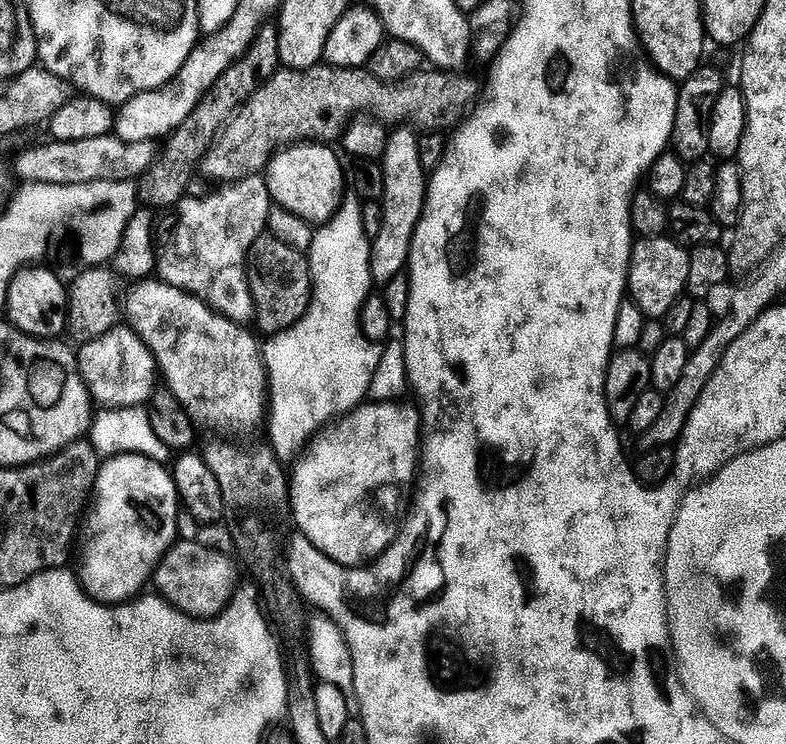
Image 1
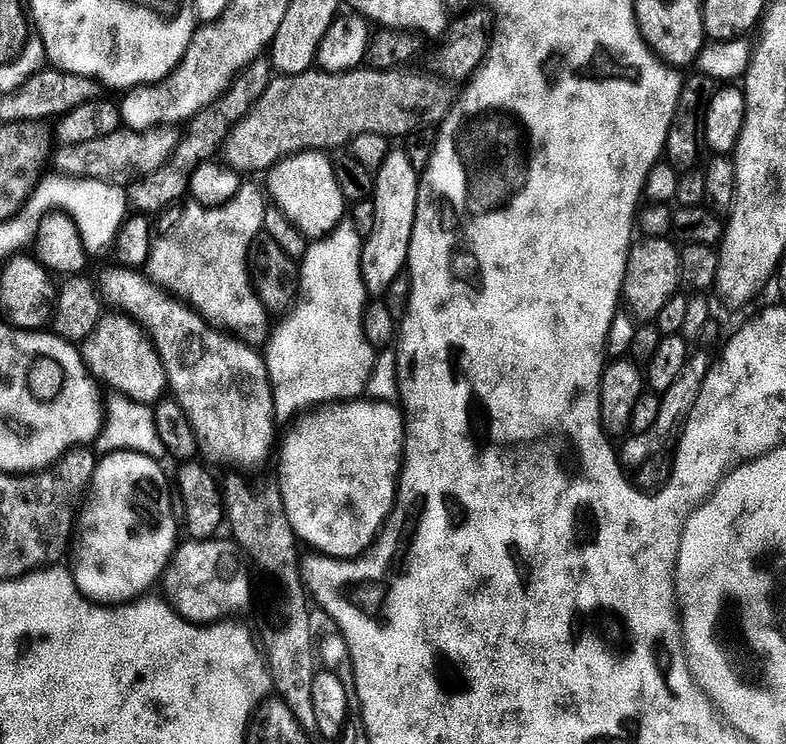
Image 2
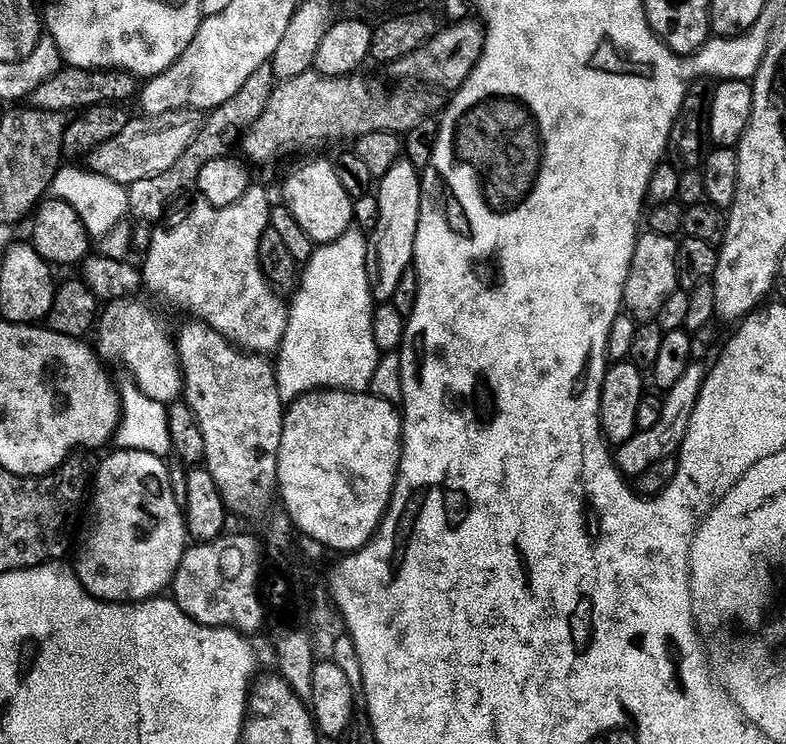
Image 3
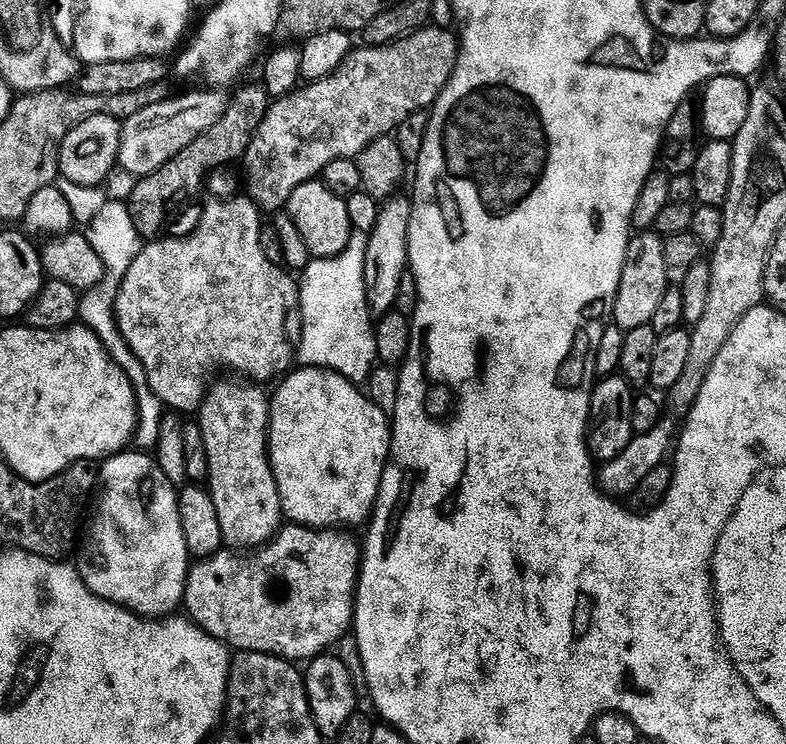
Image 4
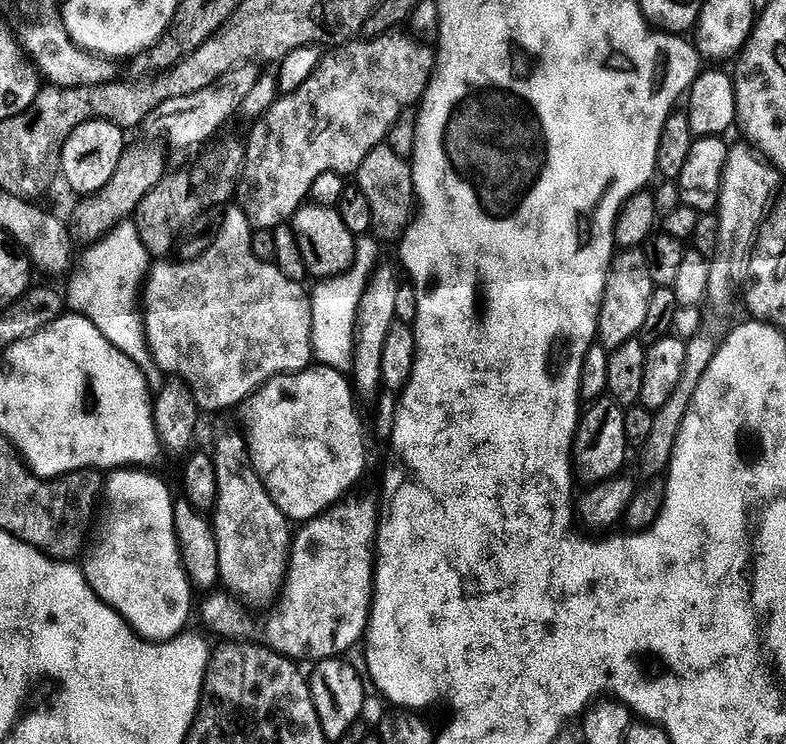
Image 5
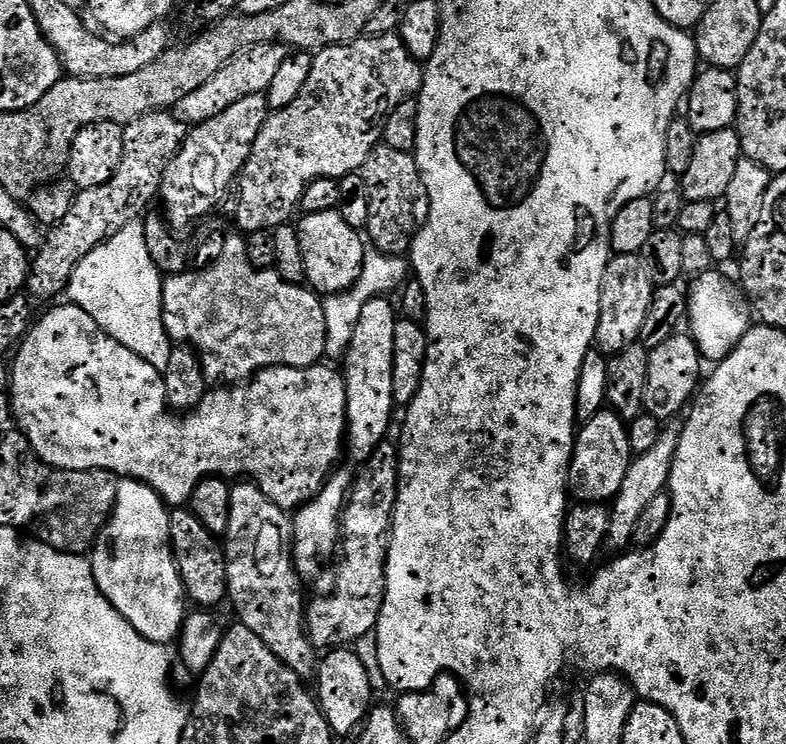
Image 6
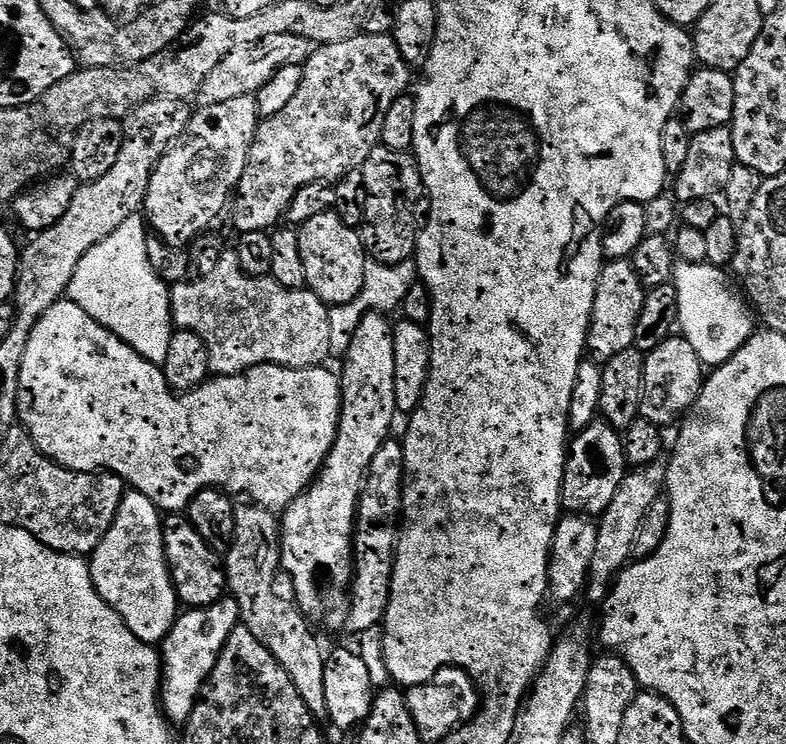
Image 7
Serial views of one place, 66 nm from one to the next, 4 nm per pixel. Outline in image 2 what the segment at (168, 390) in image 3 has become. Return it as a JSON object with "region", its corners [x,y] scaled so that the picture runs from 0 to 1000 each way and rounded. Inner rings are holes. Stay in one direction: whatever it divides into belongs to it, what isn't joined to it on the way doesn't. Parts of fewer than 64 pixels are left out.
{"region":[[[136,423],[120,444],[120,449],[115,449],[115,454],[101,464],[107,491],[117,501],[117,509],[134,523],[144,522],[145,526],[164,532],[173,543],[191,546],[202,542],[214,522],[214,504],[201,470],[193,466],[193,458],[183,442],[167,425],[142,423],[148,425]]]}

